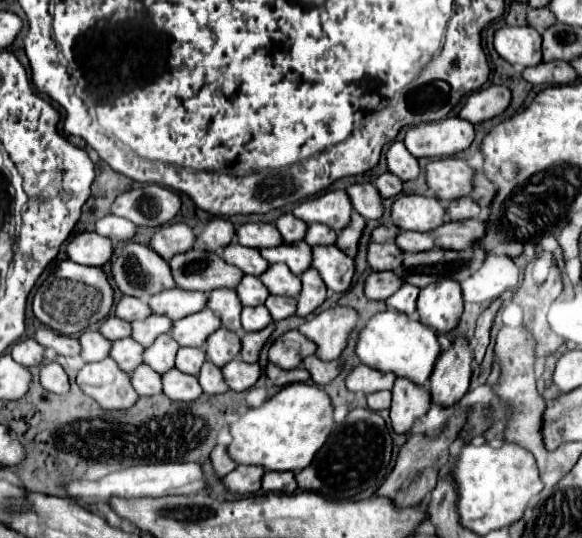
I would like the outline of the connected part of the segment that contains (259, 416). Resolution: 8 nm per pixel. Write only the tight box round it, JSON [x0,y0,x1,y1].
[228,383,332,471]

